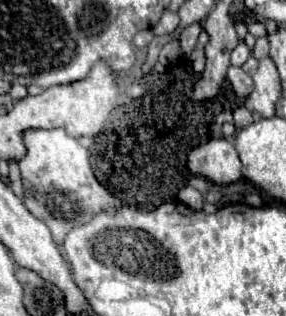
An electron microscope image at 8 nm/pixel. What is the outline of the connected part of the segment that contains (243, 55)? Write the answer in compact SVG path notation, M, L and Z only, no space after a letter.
M239 40L239 44L233 48L233 52L231 52L231 64L233 66L243 66L245 64L245 60L249 58L249 48L247 48L247 44L243 42L243 40Z

